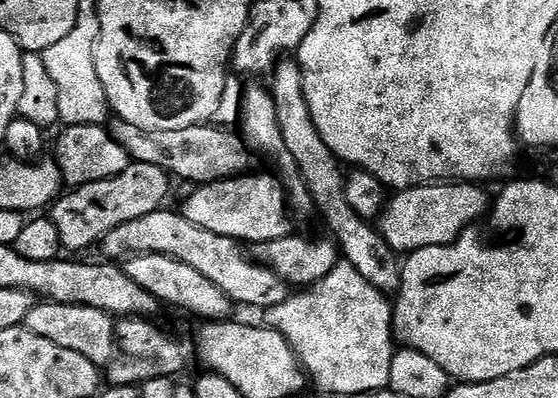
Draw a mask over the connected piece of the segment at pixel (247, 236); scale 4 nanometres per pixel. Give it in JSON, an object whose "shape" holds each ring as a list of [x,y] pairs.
{"shape":[[[247,173],[237,179],[222,179],[219,183],[201,184],[180,207],[180,214],[192,225],[200,225],[200,229],[208,229],[212,233],[220,233],[224,237],[232,237],[243,245],[267,243],[291,234],[291,208],[273,174],[254,175]]]}

